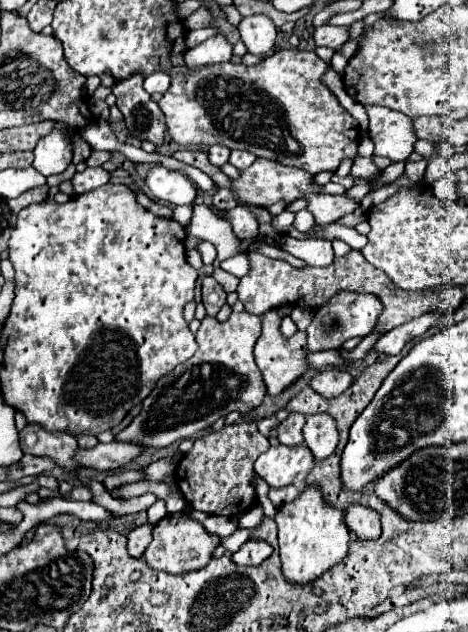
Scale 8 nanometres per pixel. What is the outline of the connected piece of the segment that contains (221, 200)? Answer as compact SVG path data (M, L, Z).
M216 189L214 197L212 197L212 205L216 209L222 209L222 211L228 211L228 209L234 209L238 205L234 193L230 189Z

